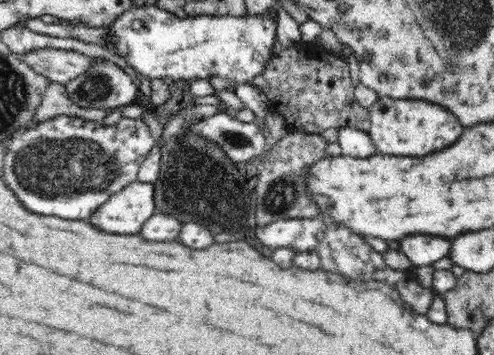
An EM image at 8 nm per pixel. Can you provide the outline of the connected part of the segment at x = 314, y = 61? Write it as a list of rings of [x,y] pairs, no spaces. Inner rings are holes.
[[[276,40],[271,58],[262,77],[251,80],[252,86],[256,86],[266,94],[270,104],[270,110],[279,113],[292,130],[303,130],[308,134],[321,135],[328,128],[352,127],[368,133],[370,128],[370,115],[368,109],[364,108],[355,97],[355,87],[350,80],[350,69],[348,58],[344,60],[340,56],[334,56],[321,44],[310,42],[297,42],[294,48],[285,48]]]

